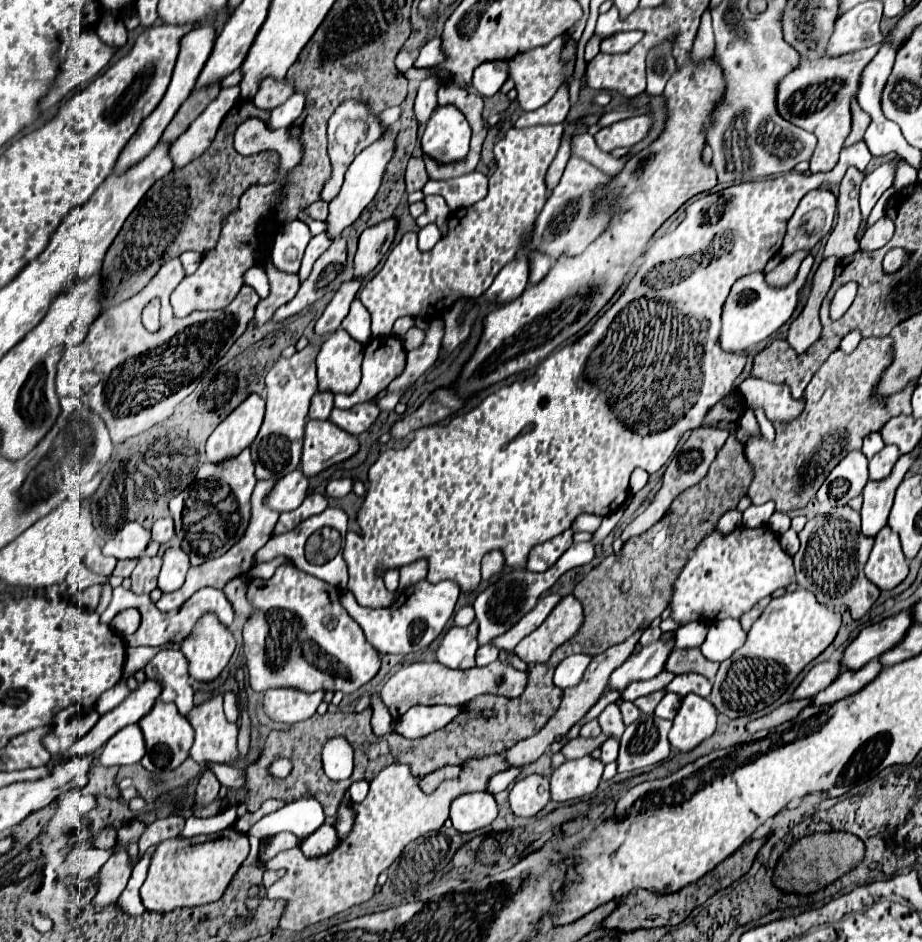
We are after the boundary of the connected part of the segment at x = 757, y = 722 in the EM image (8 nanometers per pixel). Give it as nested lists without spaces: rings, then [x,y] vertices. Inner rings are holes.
[[[811,699],[787,701],[787,703],[783,703],[781,707],[773,709],[769,715],[749,721],[749,723],[747,723],[747,733],[757,733],[757,731],[761,731],[761,729],[771,729],[771,727],[775,727],[775,725],[781,725],[781,723],[797,717],[799,711],[801,711],[803,707],[807,707],[809,703],[811,703]]]

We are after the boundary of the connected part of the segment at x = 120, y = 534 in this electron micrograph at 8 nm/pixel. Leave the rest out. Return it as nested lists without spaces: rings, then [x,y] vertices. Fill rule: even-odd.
[[[137,521],[123,525],[105,545],[103,545],[103,553],[105,555],[113,555],[117,559],[127,559],[127,557],[141,557],[143,549],[149,543],[149,531],[143,529]]]

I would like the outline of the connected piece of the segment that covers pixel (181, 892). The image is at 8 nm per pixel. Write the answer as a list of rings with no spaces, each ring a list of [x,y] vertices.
[[[227,827],[213,835],[173,837],[155,845],[145,883],[141,885],[141,901],[147,911],[167,913],[175,907],[195,907],[217,901],[239,865],[249,853],[249,837],[235,827]]]

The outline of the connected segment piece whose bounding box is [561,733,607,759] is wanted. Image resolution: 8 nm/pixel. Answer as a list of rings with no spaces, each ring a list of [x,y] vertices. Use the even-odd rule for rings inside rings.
[[[599,735],[595,739],[581,739],[581,737],[575,737],[575,739],[569,739],[563,747],[561,747],[561,753],[565,755],[565,759],[579,759],[587,753],[591,753],[597,745],[601,745],[603,741],[607,739],[607,735]]]

